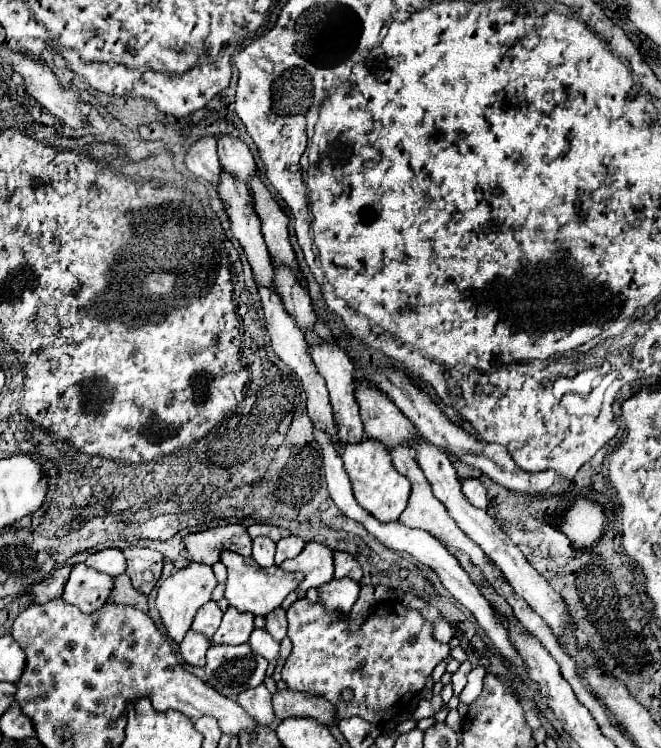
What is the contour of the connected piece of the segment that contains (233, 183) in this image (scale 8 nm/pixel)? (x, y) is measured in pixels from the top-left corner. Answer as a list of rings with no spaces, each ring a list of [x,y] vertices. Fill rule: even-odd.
[[[222,170],[220,182],[218,182],[218,196],[226,206],[226,212],[228,212],[230,224],[232,224],[232,234],[242,244],[242,248],[246,252],[246,258],[252,266],[254,282],[256,284],[266,284],[266,288],[272,288],[272,292],[276,292],[276,288],[274,288],[274,268],[270,268],[268,248],[266,248],[266,244],[262,240],[262,234],[260,234],[260,220],[258,220],[256,212],[250,206],[250,192],[248,192],[246,184],[238,184],[238,180],[234,180],[234,176],[230,176],[230,172]]]

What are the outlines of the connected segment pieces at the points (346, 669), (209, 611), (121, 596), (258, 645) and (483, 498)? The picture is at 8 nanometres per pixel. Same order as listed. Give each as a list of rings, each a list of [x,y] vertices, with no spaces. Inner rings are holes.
[[[300,598],[288,610],[288,638],[292,640],[292,654],[282,668],[282,680],[288,684],[288,688],[334,702],[340,720],[360,716],[372,724],[386,724],[392,718],[402,716],[410,708],[412,698],[426,686],[426,680],[436,664],[442,662],[450,652],[448,644],[432,638],[432,624],[428,624],[418,610],[410,610],[400,602],[386,602],[384,606],[372,610],[360,630],[348,632],[348,616],[330,616],[320,602],[312,604],[308,598]],[[412,636],[416,636],[416,642],[410,642]],[[360,662],[364,664],[362,668],[358,668]],[[344,688],[354,692],[354,698],[346,704],[340,700],[340,692]]]
[[[210,600],[210,602],[204,604],[204,608],[198,610],[192,628],[194,628],[196,632],[202,632],[204,636],[212,638],[214,632],[218,630],[218,626],[220,626],[220,620],[222,620],[222,610],[218,608],[216,602]]]
[[[120,574],[114,578],[114,590],[112,590],[110,602],[134,606],[138,610],[148,612],[148,598],[144,594],[140,594],[138,590],[134,590],[134,586],[130,584],[130,578],[126,574]]]
[[[254,630],[250,636],[250,646],[254,652],[258,652],[260,656],[264,656],[268,662],[276,662],[278,660],[278,652],[280,652],[280,642],[274,640],[266,630]]]
[[[466,478],[466,480],[462,480],[462,492],[464,492],[464,496],[466,496],[476,508],[488,510],[486,488],[484,488],[478,480],[474,480],[474,478]]]

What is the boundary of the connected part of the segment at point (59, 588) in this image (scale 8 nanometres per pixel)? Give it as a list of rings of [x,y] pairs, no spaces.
[[[62,566],[58,568],[50,578],[46,578],[44,582],[36,584],[32,594],[36,598],[38,604],[44,604],[44,602],[50,602],[54,598],[60,598],[62,592],[64,592],[64,586],[66,586],[66,580],[70,576],[70,568],[72,566]]]

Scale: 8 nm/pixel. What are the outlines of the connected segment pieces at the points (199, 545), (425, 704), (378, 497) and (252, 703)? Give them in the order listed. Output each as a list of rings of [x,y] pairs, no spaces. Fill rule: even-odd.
[[[226,524],[208,528],[204,532],[188,534],[184,538],[186,550],[192,554],[192,562],[216,564],[222,550],[232,550],[242,556],[252,556],[252,540],[242,524]]]
[[[437,681],[434,684],[434,696],[432,700],[420,700],[420,706],[412,712],[414,718],[428,718],[428,716],[434,716],[438,710],[442,710],[442,698],[440,698],[440,691],[442,690],[442,682]]]
[[[368,438],[368,440],[362,440],[358,444],[344,446],[342,460],[344,460],[344,468],[350,476],[354,498],[358,500],[358,504],[364,510],[368,510],[374,518],[378,518],[380,522],[398,520],[398,516],[402,514],[402,510],[408,504],[410,482],[394,468],[390,452],[386,448],[382,448],[380,442]]]
[[[260,684],[256,688],[248,688],[246,692],[240,692],[236,702],[242,708],[246,708],[246,712],[250,712],[250,716],[254,716],[254,720],[258,720],[258,724],[264,724],[264,726],[272,724],[272,720],[274,720],[272,694],[266,690],[264,684]]]

